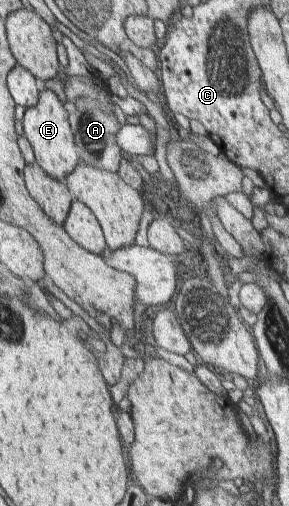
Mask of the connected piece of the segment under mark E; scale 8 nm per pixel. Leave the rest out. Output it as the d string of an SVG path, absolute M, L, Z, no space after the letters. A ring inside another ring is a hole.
M46 89L39 93L37 102L26 108L19 128L32 146L35 162L54 179L61 180L66 177L80 161L69 122L69 113L54 91Z

